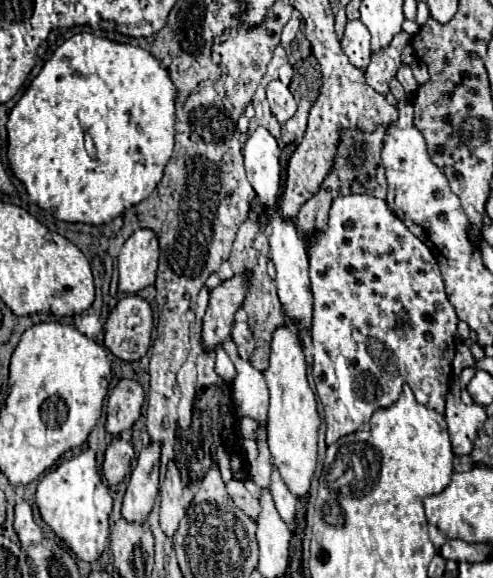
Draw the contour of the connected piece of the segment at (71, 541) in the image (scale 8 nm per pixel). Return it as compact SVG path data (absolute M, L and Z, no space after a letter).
M86 448L84 452L60 462L38 484L36 506L42 520L54 530L54 534L76 554L78 560L94 562L102 556L108 544L108 516L112 512L112 496L102 484L96 454Z

